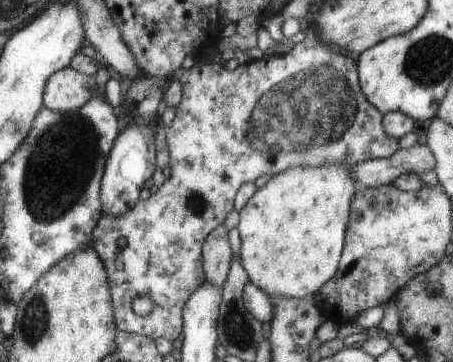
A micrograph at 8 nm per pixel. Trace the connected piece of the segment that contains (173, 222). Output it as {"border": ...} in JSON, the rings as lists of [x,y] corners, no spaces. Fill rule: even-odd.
{"border":[[[316,31],[308,32],[301,42],[295,43],[290,52],[286,54],[272,54],[262,56],[260,59],[245,60],[232,71],[225,70],[219,61],[198,58],[180,70],[177,80],[183,88],[183,94],[180,102],[175,106],[175,115],[172,121],[166,125],[160,125],[165,134],[167,149],[169,154],[170,175],[163,180],[154,194],[149,194],[145,200],[139,199],[128,211],[112,216],[111,214],[100,213],[98,224],[94,226],[91,232],[91,245],[97,251],[99,257],[103,260],[103,265],[107,269],[107,277],[110,279],[111,303],[114,307],[115,328],[116,330],[129,333],[144,335],[148,338],[164,337],[170,343],[178,338],[178,334],[183,330],[183,319],[181,318],[182,307],[186,304],[191,294],[205,282],[205,276],[202,274],[202,246],[208,232],[215,229],[226,214],[233,209],[233,200],[239,190],[239,186],[246,181],[254,181],[262,174],[272,176],[284,169],[295,166],[317,167],[318,165],[327,165],[332,163],[344,163],[346,166],[356,165],[359,162],[368,159],[377,159],[390,157],[395,153],[398,147],[398,139],[386,133],[383,128],[383,115],[375,106],[367,101],[363,95],[362,87],[358,86],[356,80],[356,64],[348,56],[340,56],[338,52],[332,52],[328,48],[328,43],[320,40]],[[136,294],[147,294],[154,303],[151,312],[142,317],[135,316],[130,309],[130,302]]]}

